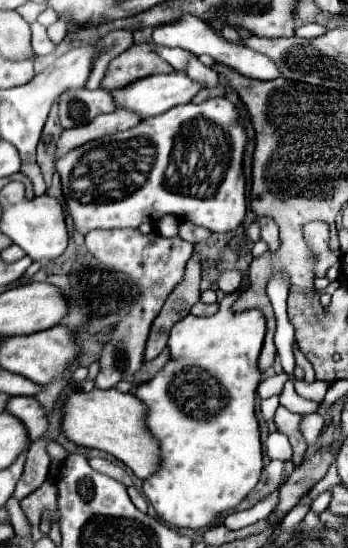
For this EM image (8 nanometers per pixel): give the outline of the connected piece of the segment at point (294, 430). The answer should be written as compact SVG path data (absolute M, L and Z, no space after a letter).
M278 406L276 414L274 414L274 424L278 428L278 432L286 434L290 438L290 444L292 444L292 462L298 466L306 454L306 440L302 436L302 430L300 430L300 424L302 424L302 416L300 414L294 414L294 412L288 412L284 406Z

